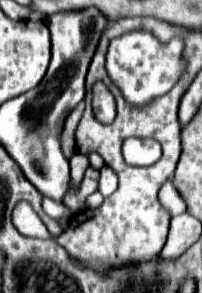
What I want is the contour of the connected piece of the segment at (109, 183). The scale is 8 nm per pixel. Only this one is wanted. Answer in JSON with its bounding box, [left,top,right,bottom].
[99,167,117,197]

